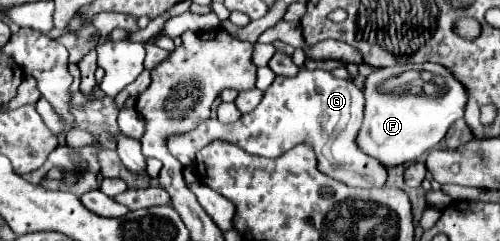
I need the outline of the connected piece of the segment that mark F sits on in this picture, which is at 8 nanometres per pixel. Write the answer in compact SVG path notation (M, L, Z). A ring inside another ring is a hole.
M413 64L413 68L431 70L431 74L441 74L445 92L441 96L411 96L411 94L389 94L381 92L381 82L389 76L395 76L393 68L381 68L369 74L363 84L365 94L365 116L361 130L357 134L357 146L363 154L379 160L385 168L401 166L405 162L419 160L425 152L437 146L447 134L449 126L463 116L467 104L465 88L439 64Z

